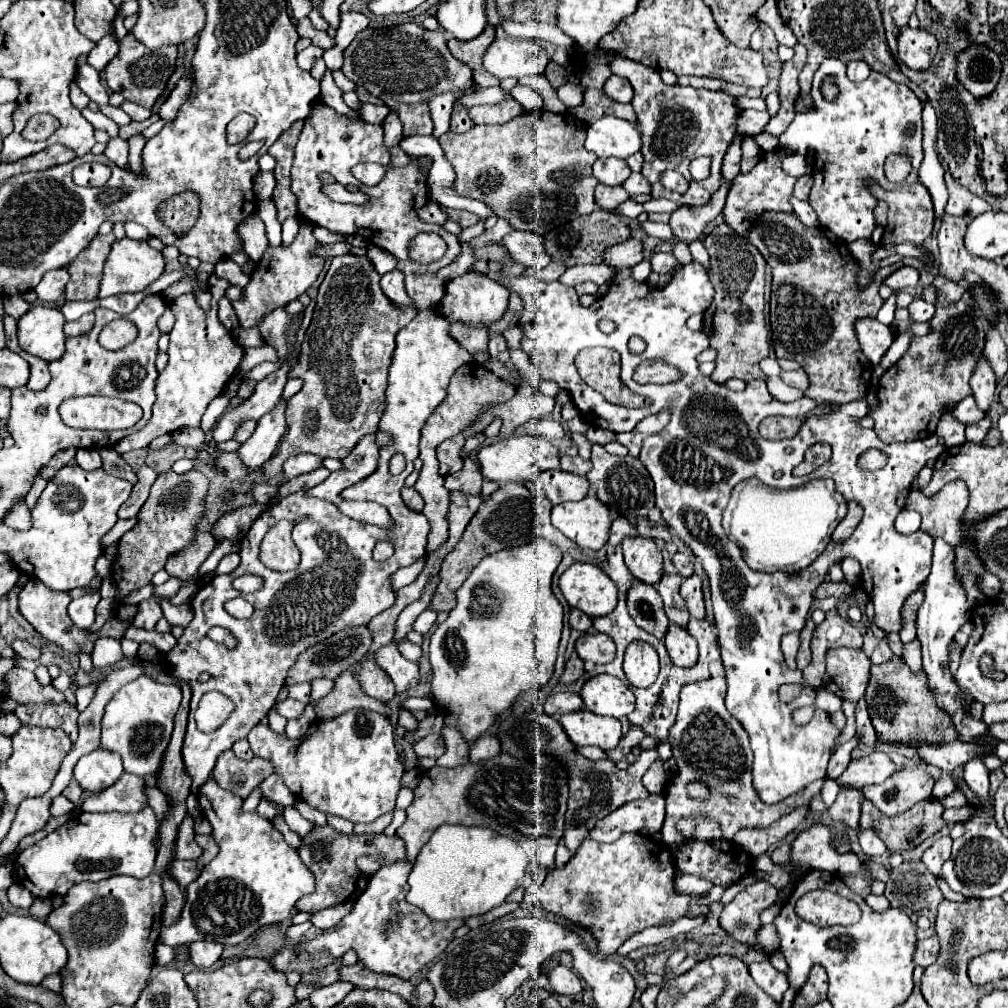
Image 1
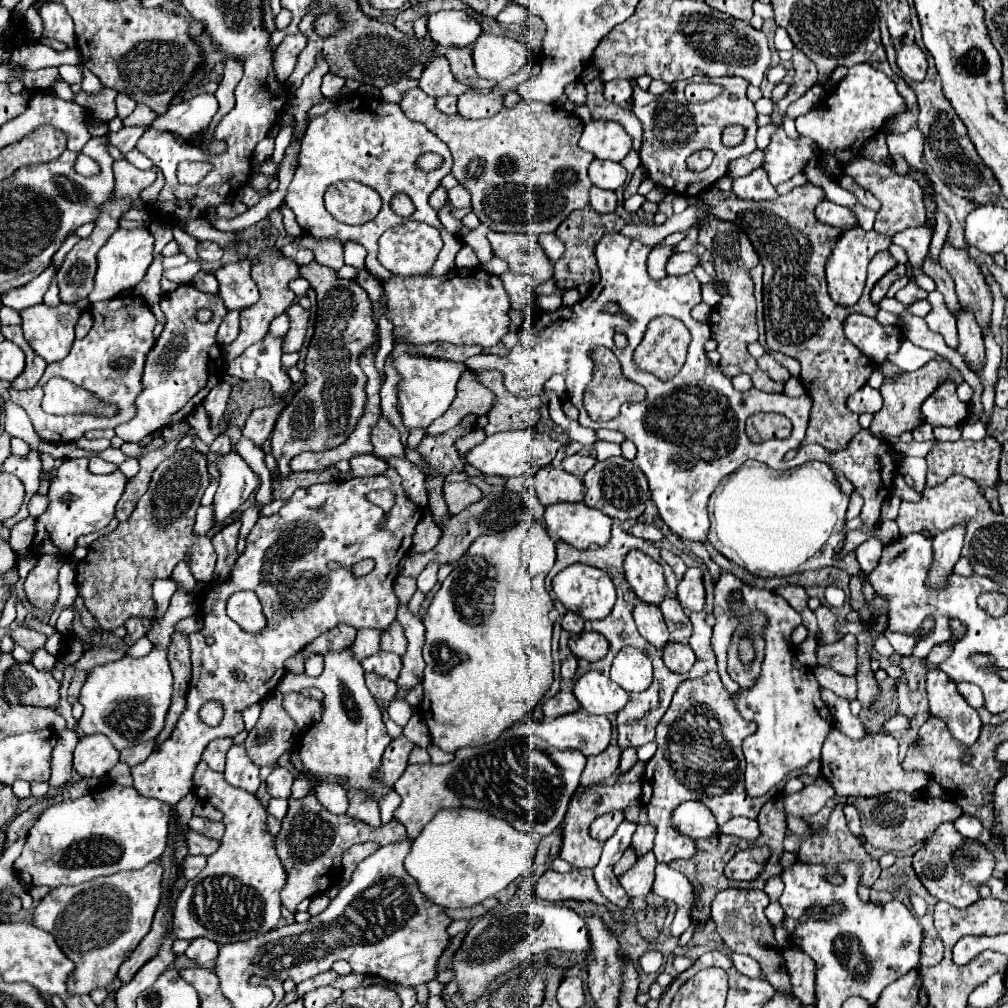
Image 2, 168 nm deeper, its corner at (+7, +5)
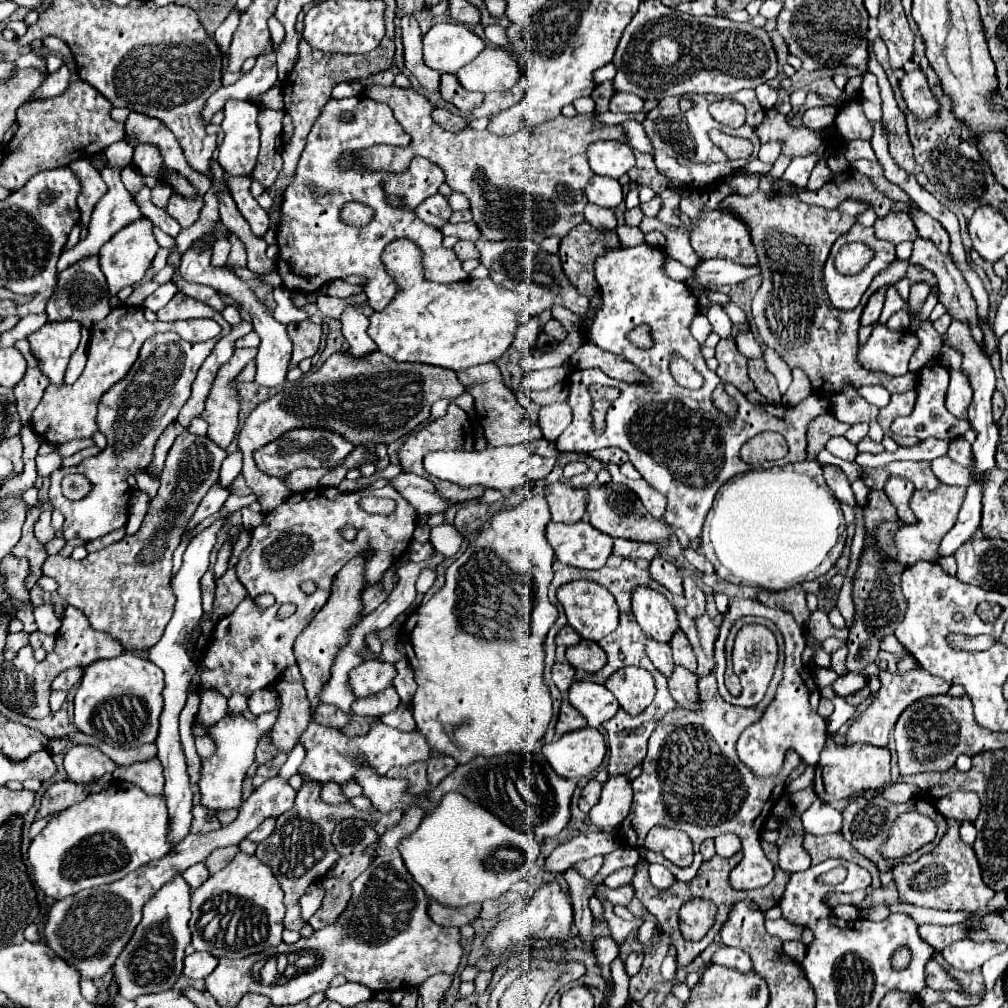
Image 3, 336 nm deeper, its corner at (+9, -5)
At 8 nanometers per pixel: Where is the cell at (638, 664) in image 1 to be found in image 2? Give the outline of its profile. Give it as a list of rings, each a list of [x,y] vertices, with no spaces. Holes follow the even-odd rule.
[[[626,646],[614,658],[610,680],[626,692],[642,692],[652,682],[652,662],[642,650]]]

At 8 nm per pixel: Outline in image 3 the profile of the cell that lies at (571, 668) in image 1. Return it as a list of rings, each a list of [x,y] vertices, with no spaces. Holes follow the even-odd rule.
[[[556,662],[552,666],[552,680],[560,692],[566,692],[574,682],[574,668],[568,662],[562,662],[562,664]]]

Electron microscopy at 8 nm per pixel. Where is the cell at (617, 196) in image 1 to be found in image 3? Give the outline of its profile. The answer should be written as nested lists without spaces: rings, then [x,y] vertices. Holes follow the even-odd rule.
[[[586,204],[586,222],[592,224],[598,230],[614,230],[616,228],[616,216],[612,210],[594,206],[594,204]]]

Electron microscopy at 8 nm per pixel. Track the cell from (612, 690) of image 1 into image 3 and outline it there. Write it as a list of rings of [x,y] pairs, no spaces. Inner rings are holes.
[[[574,682],[568,690],[570,704],[588,720],[588,726],[600,728],[618,712],[618,700],[602,686],[594,682]]]

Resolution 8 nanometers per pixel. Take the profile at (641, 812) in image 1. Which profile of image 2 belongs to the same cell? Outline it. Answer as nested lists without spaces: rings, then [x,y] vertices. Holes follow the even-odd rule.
[[[616,810],[616,812],[610,812],[610,814],[602,814],[600,818],[596,818],[592,824],[590,824],[590,834],[592,838],[600,840],[600,842],[606,842],[618,828],[618,824],[624,820],[624,812],[622,810]]]

